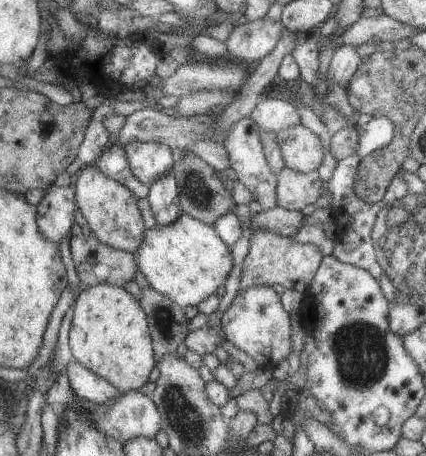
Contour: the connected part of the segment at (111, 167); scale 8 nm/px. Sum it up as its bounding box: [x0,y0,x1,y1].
[94,142,149,200]

